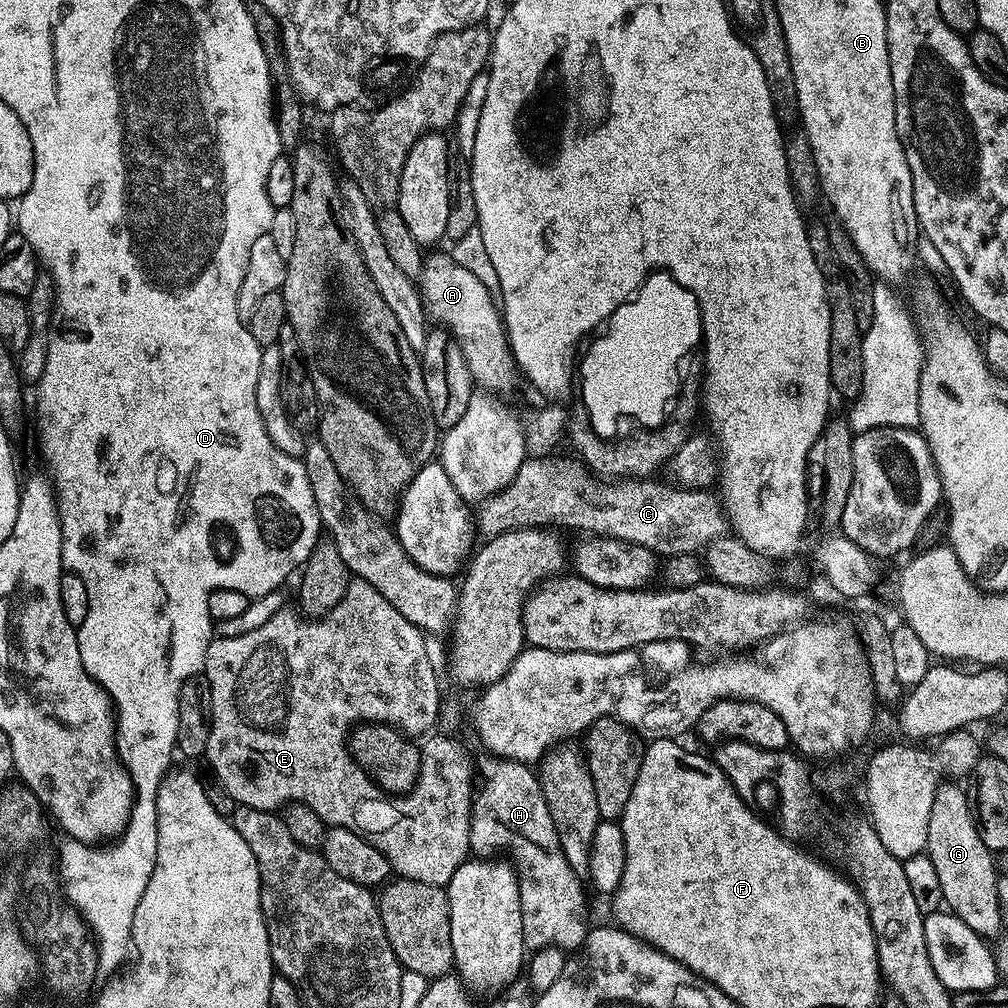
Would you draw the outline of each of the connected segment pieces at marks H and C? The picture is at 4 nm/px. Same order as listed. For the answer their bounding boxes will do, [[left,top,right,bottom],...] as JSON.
[[468,758,590,950],[476,455,730,558]]

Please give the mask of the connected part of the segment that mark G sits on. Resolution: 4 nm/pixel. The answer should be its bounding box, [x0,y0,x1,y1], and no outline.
[926,782,1002,938]

